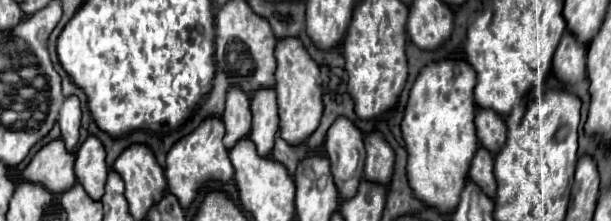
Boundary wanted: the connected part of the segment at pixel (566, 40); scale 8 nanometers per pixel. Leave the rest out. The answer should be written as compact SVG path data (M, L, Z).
M568 30L562 34L558 52L554 52L552 68L562 82L578 82L586 76L586 46L578 44Z

